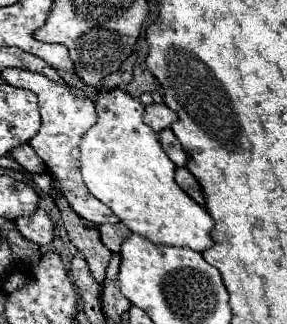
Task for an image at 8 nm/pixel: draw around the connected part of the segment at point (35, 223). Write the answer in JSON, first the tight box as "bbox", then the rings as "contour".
{"bbox":[16,208,54,246],"contour":[[[36,208],[36,212],[30,216],[16,218],[16,226],[22,232],[22,236],[26,236],[38,246],[46,246],[52,242],[54,226],[42,208]]]}

